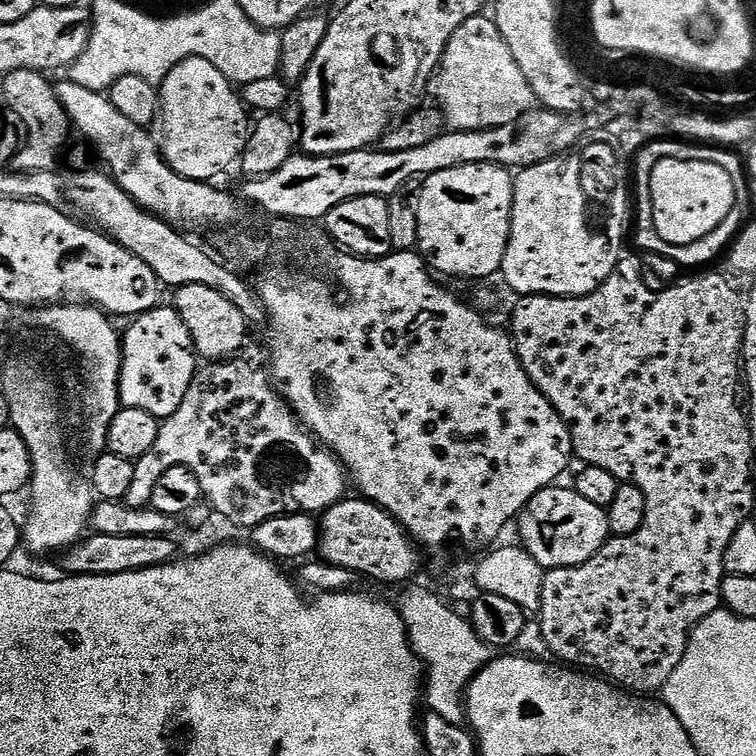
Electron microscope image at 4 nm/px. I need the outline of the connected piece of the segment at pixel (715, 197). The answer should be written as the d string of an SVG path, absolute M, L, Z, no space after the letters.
M670 158L658 162L658 166L654 166L654 174L650 174L650 198L654 202L654 226L656 233L660 235L661 241L665 244L698 244L707 241L711 237L712 231L718 226L722 226L729 216L733 215L734 209L738 199L738 193L734 182L730 178L730 174L726 170L722 170L722 166L714 166L712 160L679 160L678 158Z

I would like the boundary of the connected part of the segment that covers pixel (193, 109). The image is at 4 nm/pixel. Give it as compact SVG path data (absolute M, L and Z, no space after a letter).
M191 56L186 58L182 62L178 62L178 66L174 66L174 70L170 70L170 74L166 74L166 78L159 85L158 91L160 93L160 115L159 119L164 120L164 140L162 136L162 151L164 153L164 160L171 166L173 170L177 172L182 178L187 180L203 180L205 182L215 181L217 178L215 176L220 176L232 163L234 165L241 159L244 152L244 147L246 147L249 133L250 133L250 117L249 109L246 107L241 93L236 92L234 89L233 81L226 78L226 74L222 70L218 70L218 66L214 66L210 62L206 62L206 58L198 58L197 56Z

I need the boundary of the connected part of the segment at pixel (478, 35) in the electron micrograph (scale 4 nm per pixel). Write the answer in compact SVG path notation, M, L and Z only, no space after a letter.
M488 14L470 18L454 30L434 77L434 96L435 92L447 127L458 132L490 130L513 124L534 104L526 74L518 70L510 46L506 46L495 19Z

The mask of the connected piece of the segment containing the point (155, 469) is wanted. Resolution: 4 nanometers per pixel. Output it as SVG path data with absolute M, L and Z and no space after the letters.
M249 343L240 349L235 356L221 360L219 362L208 362L197 371L196 377L190 382L190 390L186 390L186 398L182 398L182 406L178 406L178 410L174 410L174 414L170 414L161 423L158 430L158 442L154 442L154 446L150 446L150 450L146 450L146 454L142 454L142 458L135 461L136 469L134 470L134 483L130 485L130 494L126 494L123 503L134 508L147 508L151 505L152 495L154 494L154 486L158 486L158 478L162 478L162 474L166 474L166 470L170 470L174 466L182 466L188 468L196 475L198 482L206 489L206 496L209 501L212 500L228 500L228 520L232 524L237 524L240 528L251 530L257 528L262 522L266 522L275 516L294 516L300 513L304 514L323 514L329 508L333 508L338 501L345 499L347 488L350 488L350 477L341 464L339 458L319 443L315 436L301 424L292 411L292 407L288 405L288 401L280 395L272 378L272 369L270 367L270 356L267 351L264 352L258 345Z

